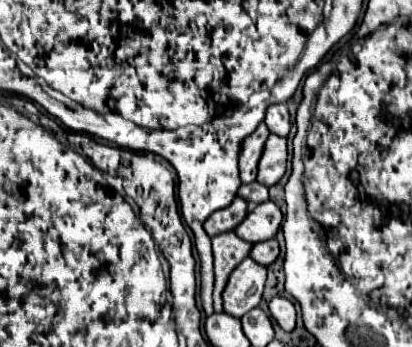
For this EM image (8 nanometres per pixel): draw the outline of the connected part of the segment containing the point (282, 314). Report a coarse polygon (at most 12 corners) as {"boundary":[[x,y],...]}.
{"boundary":[[274,297],[270,315],[284,331],[296,325],[296,309],[290,299]]}

